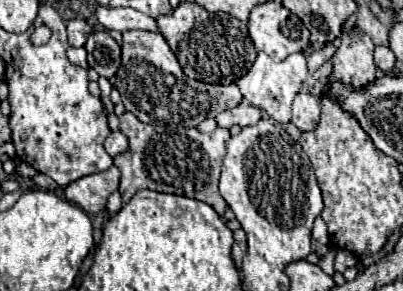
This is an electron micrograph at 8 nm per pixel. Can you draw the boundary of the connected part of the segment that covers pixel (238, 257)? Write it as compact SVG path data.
M236 229L234 231L234 245L232 245L232 259L238 269L242 267L244 255L246 255L246 233L242 229Z

